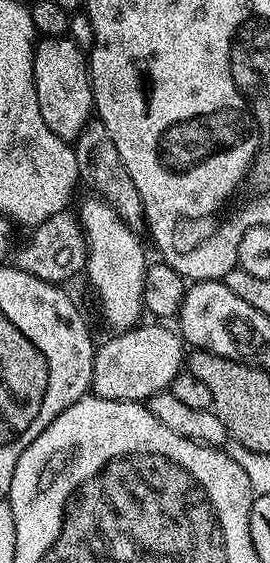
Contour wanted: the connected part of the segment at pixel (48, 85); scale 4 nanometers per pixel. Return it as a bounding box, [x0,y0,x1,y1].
[33,36,95,142]

